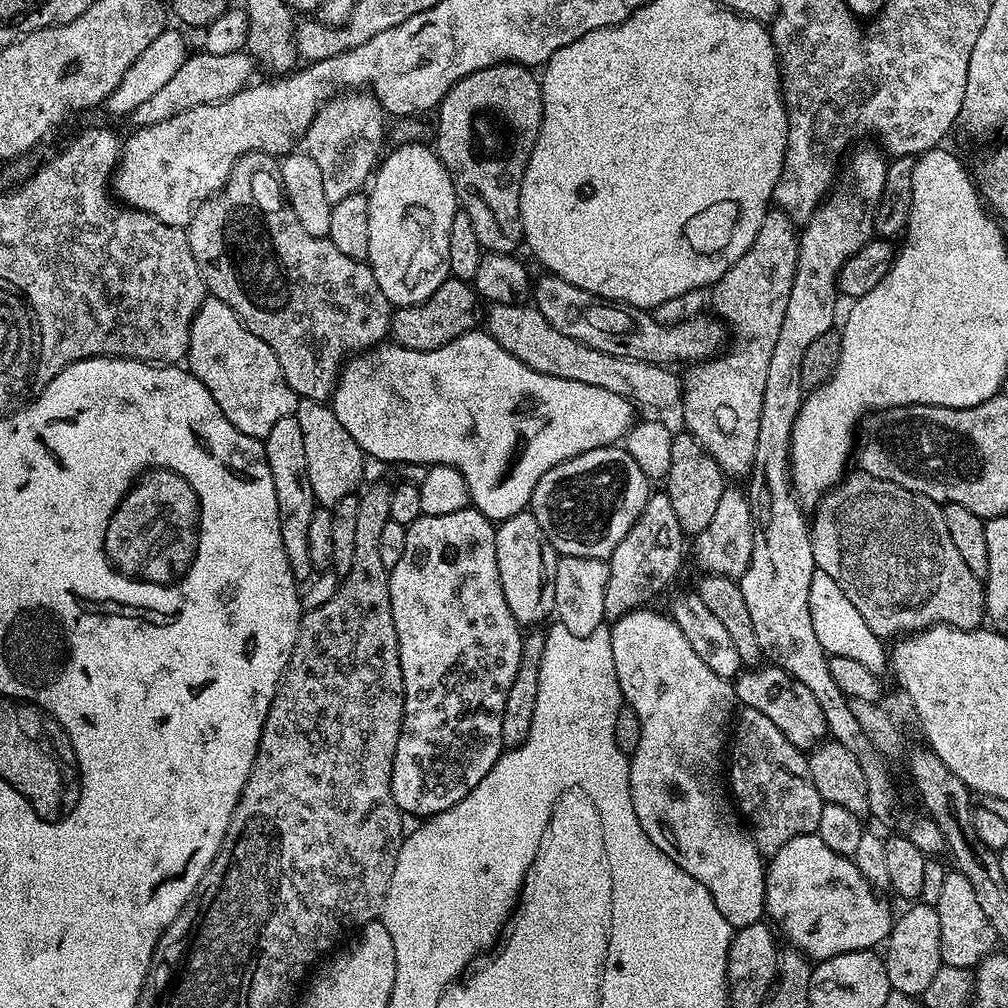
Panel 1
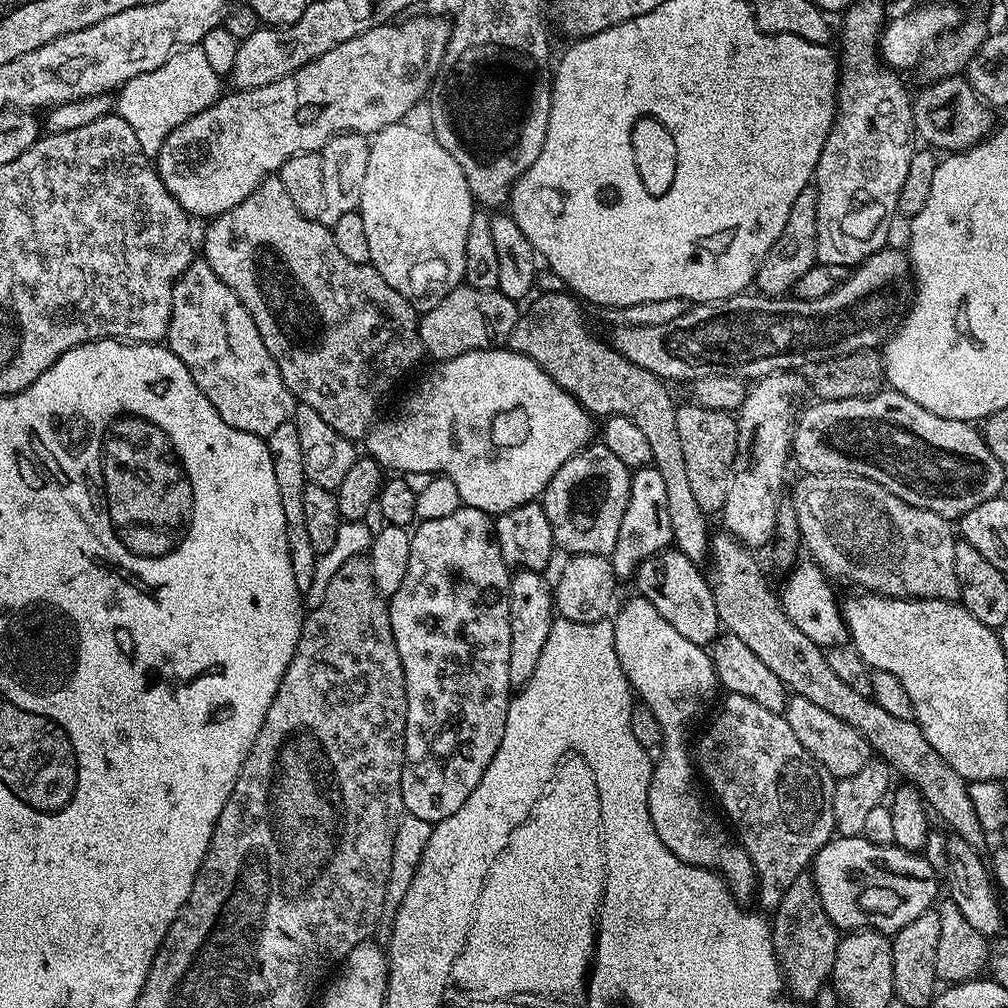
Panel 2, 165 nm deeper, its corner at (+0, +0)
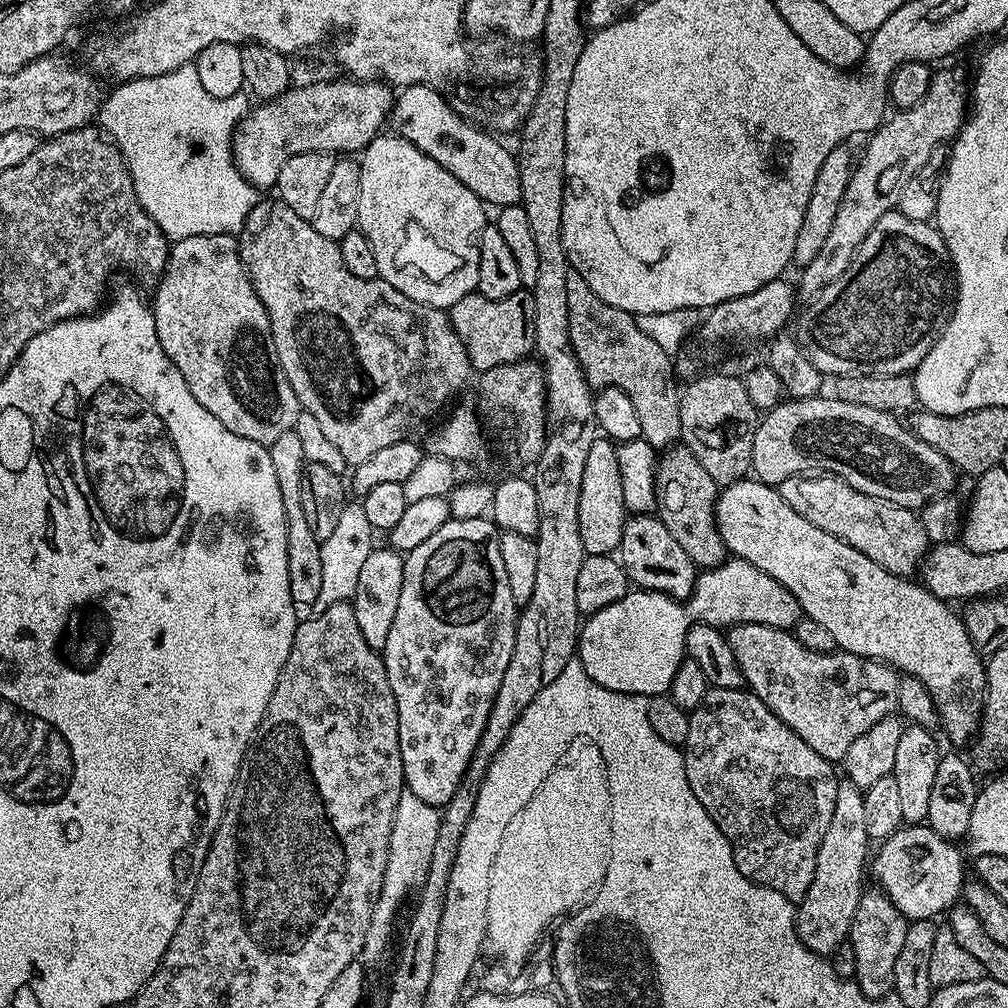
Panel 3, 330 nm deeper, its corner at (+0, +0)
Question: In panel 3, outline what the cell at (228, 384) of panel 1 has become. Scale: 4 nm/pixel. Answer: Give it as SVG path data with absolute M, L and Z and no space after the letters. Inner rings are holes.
M206 234L175 241L168 254L168 264L164 268L164 273L160 275L155 288L156 297L151 297L150 307L156 323L158 342L162 342L162 350L166 350L166 354L174 362L174 366L178 366L182 378L186 378L186 386L190 386L190 394L194 394L194 398L198 398L198 402L202 402L202 406L206 406L206 410L210 410L210 414L214 414L214 418L218 418L218 422L222 422L222 426L226 426L226 430L230 430L242 438L250 438L250 442L258 442L267 446L274 442L274 438L293 431L298 414L302 409L294 394L294 389L290 387L290 382L276 357L276 347L272 341L272 327L268 321L266 310L260 299L256 297L256 291L248 282L248 273L244 271L244 266L240 263L237 237L232 234Z

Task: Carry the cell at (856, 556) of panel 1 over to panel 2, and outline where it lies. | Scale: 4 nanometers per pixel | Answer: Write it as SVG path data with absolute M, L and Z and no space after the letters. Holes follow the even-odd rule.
M804 474L799 478L796 489L793 492L791 489L790 500L792 496L800 540L825 573L833 577L845 576L850 583L861 584L864 587L861 589L869 593L895 596L898 600L959 601L958 574L954 574L954 546L958 536L953 525L944 517L902 502L900 495L891 487L878 480L868 480L865 476L824 474L817 478Z

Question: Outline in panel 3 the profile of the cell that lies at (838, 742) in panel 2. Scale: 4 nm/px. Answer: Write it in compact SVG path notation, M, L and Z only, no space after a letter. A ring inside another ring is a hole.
M733 624L727 629L728 645L734 654L740 673L744 675L747 691L753 692L766 706L810 750L818 750L822 758L833 762L843 761L846 750L857 738L862 738L870 726L882 722L882 718L897 711L898 686L900 676L890 664L871 660L869 656L855 656L853 652L837 650L835 652L815 652L805 646L795 634L786 628L762 626L761 624Z

